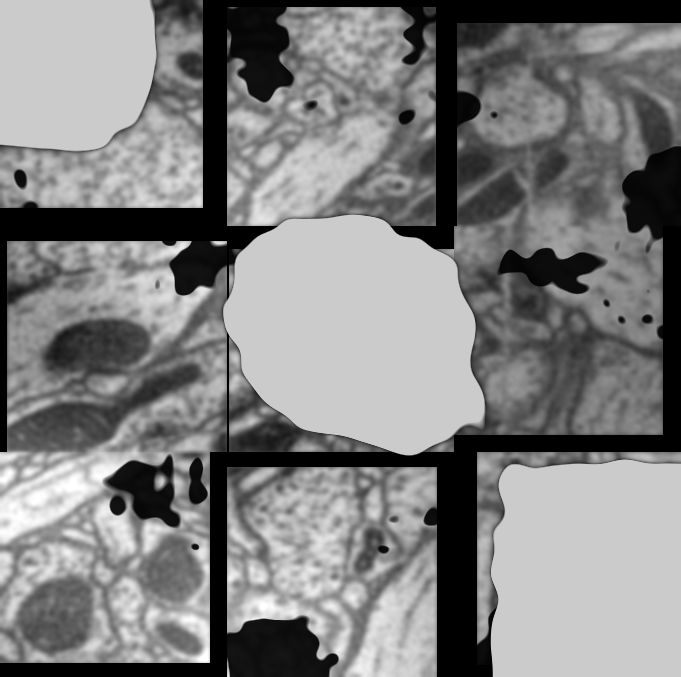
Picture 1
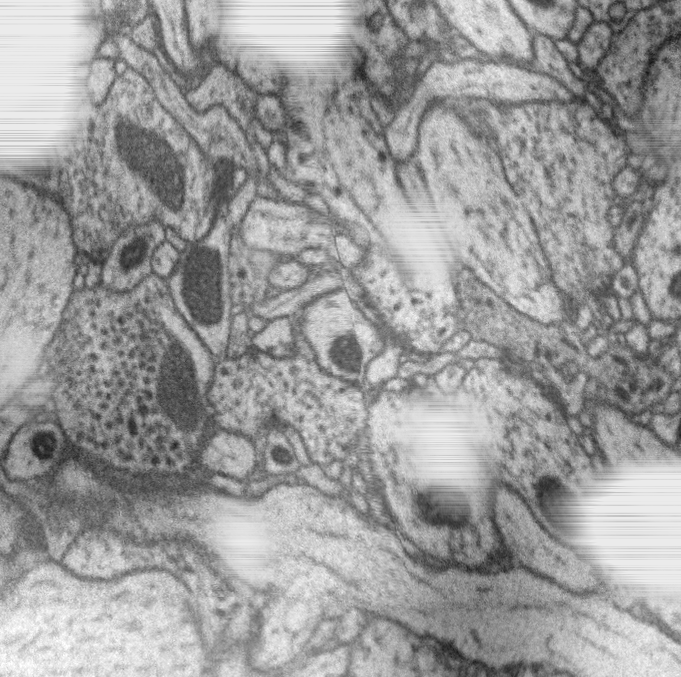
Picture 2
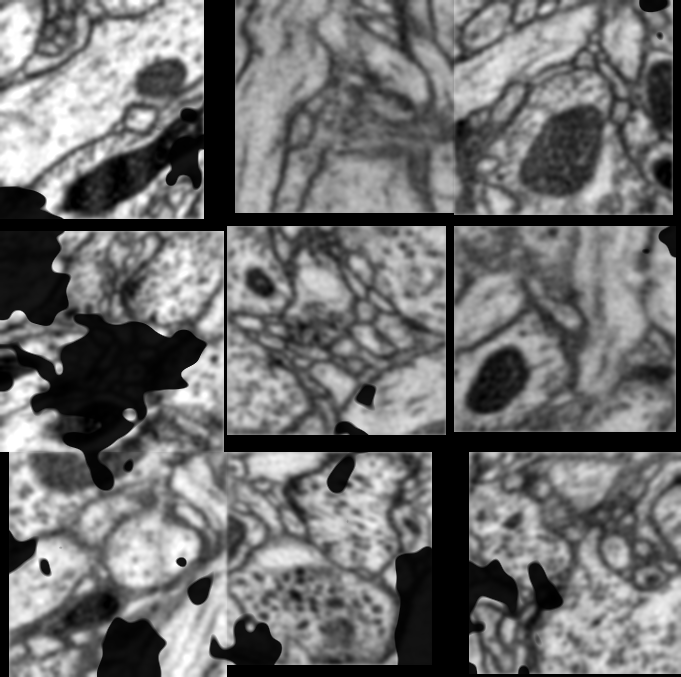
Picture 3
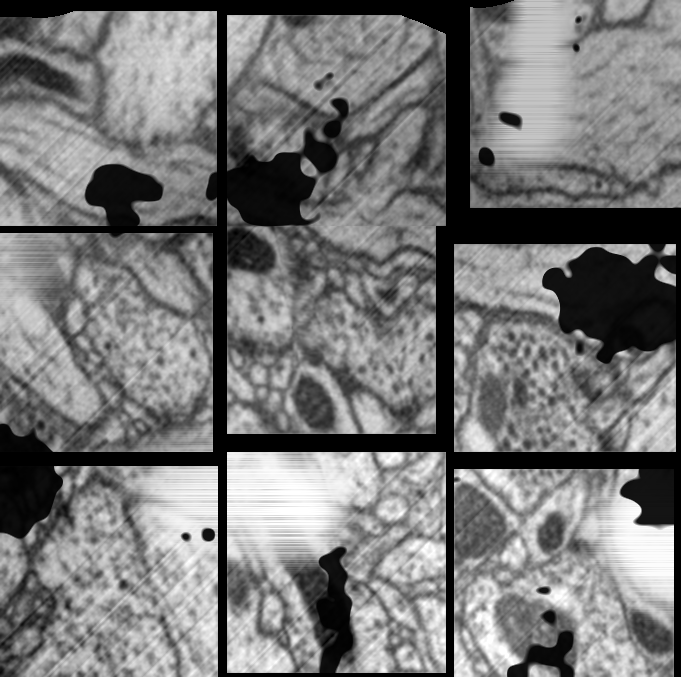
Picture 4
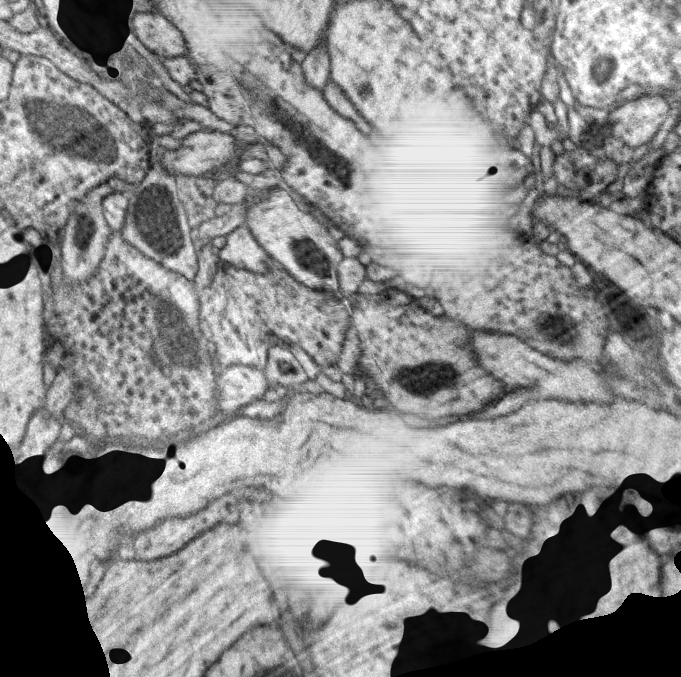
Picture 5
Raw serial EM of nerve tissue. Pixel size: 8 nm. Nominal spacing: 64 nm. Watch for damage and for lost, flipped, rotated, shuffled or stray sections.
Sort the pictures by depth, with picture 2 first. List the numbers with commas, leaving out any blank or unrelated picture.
2, 5, 4, 3, 1

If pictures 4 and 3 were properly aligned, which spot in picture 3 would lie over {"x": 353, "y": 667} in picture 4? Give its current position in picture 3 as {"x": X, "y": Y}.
{"x": 78, "y": 203}

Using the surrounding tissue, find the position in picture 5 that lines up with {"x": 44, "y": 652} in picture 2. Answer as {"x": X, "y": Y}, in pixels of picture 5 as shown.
{"x": 141, "y": 647}

